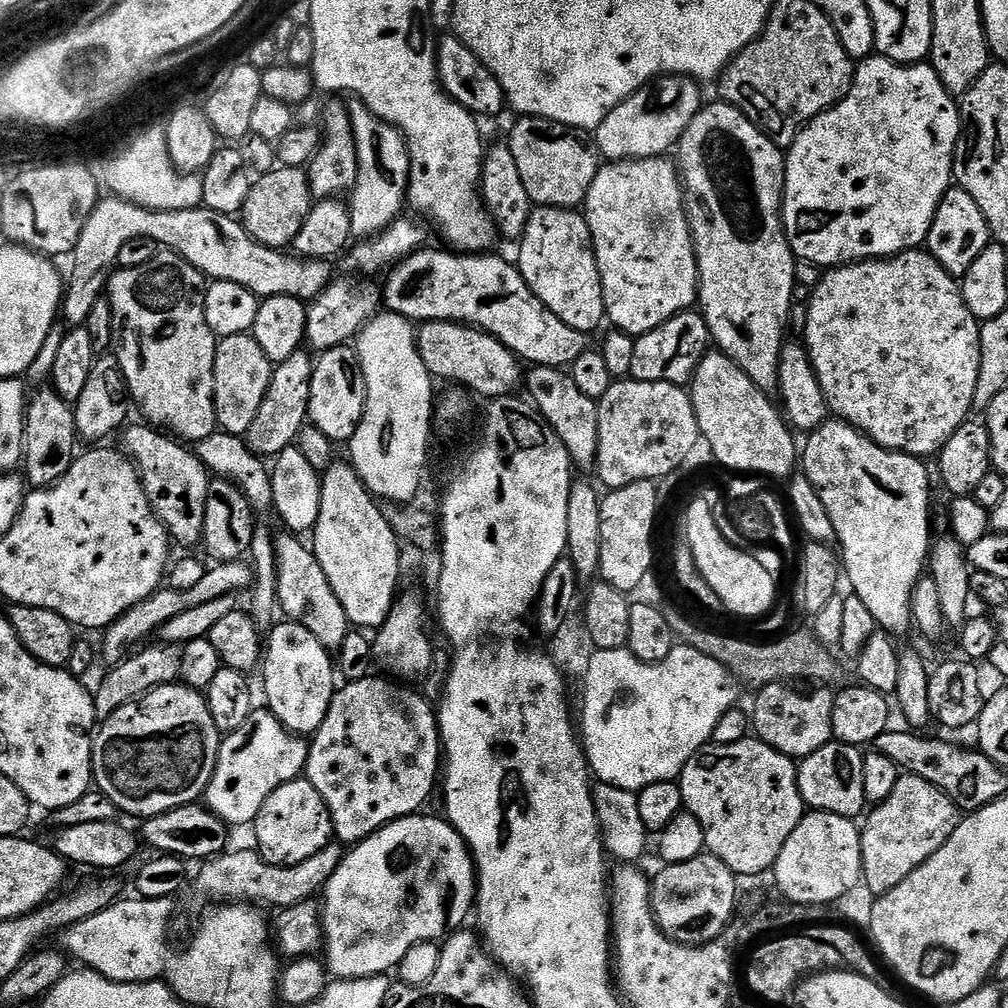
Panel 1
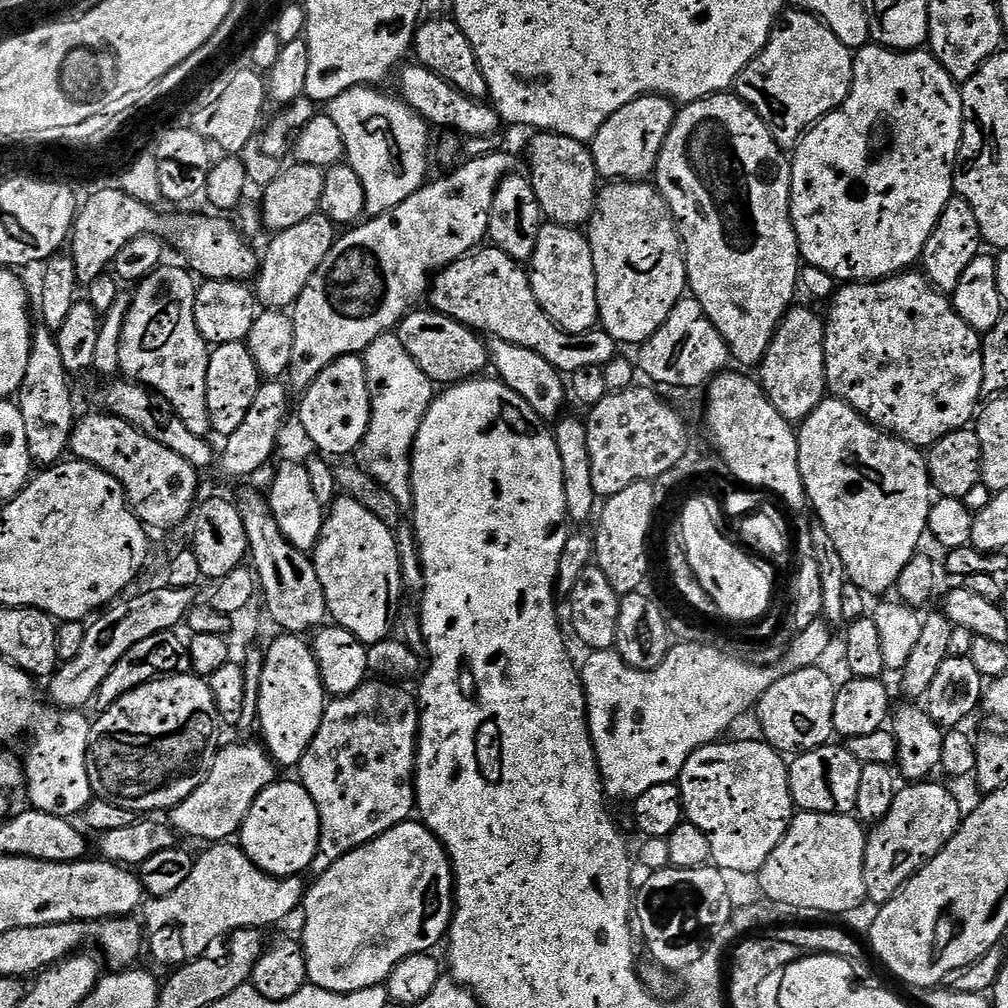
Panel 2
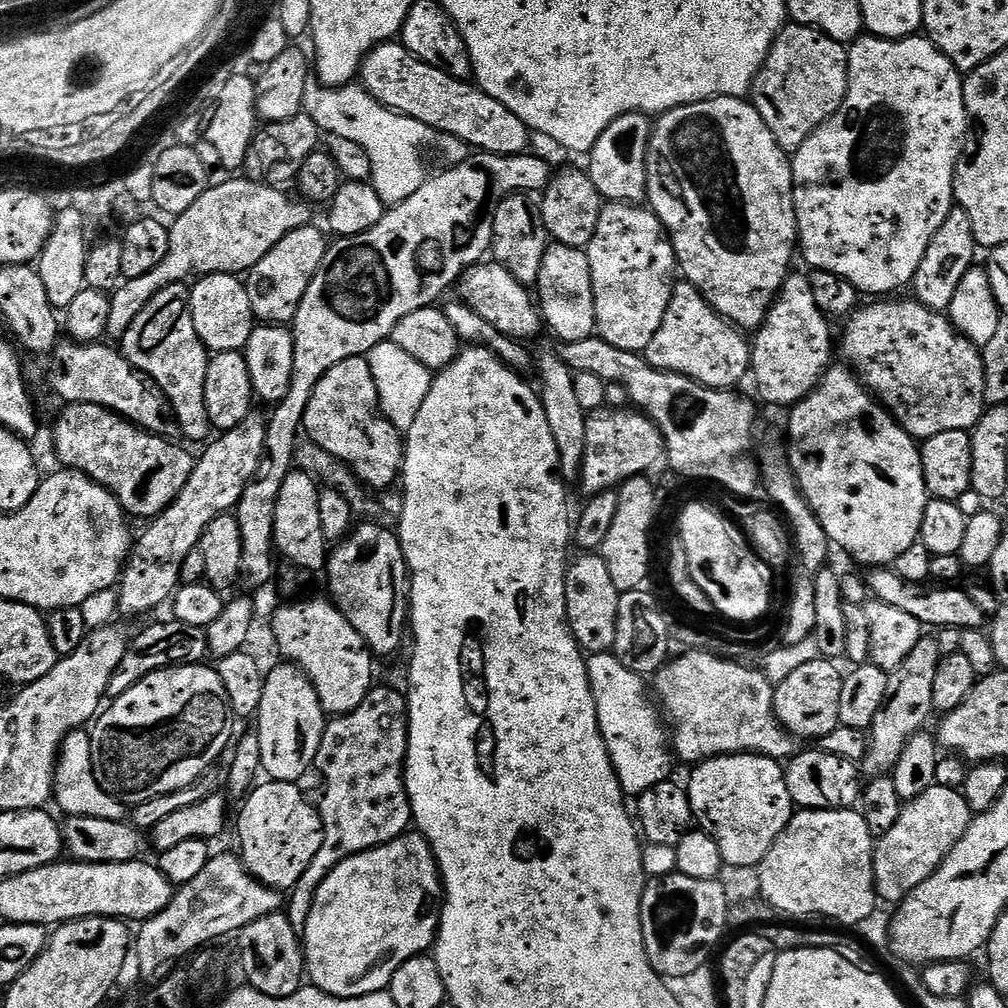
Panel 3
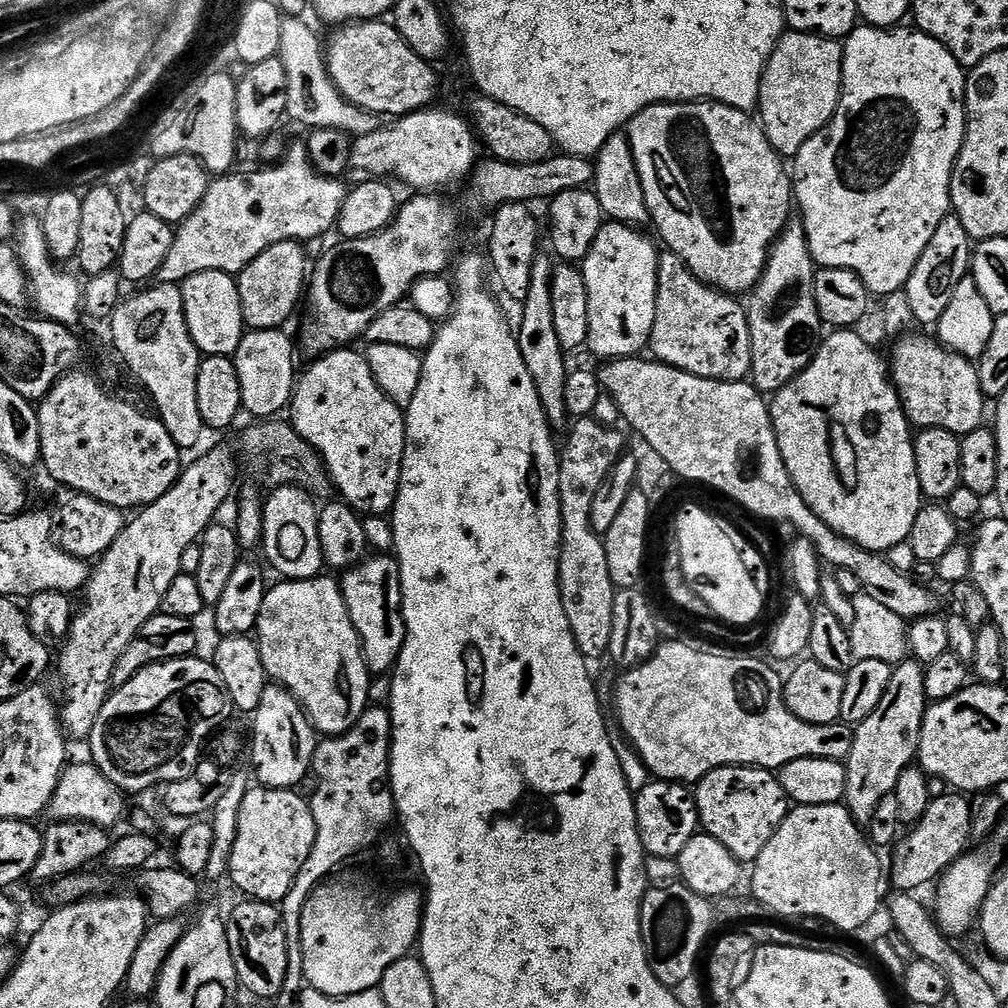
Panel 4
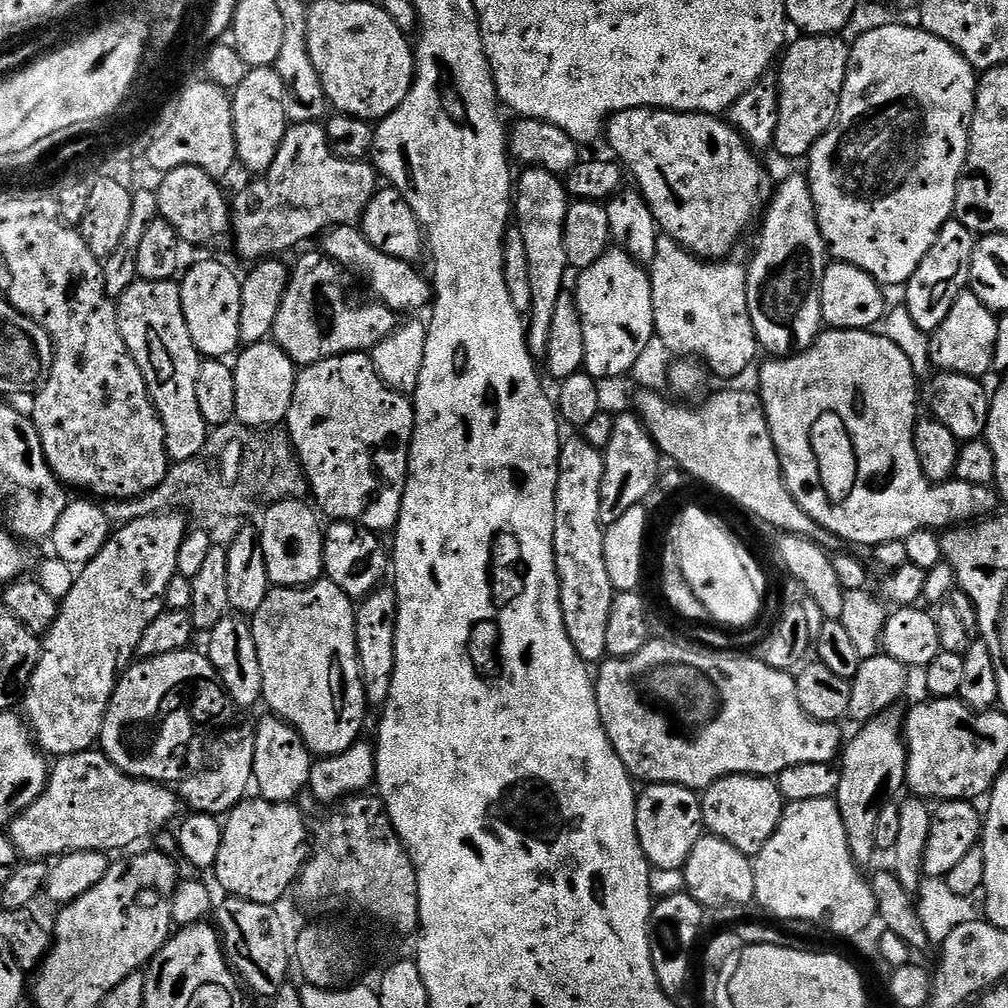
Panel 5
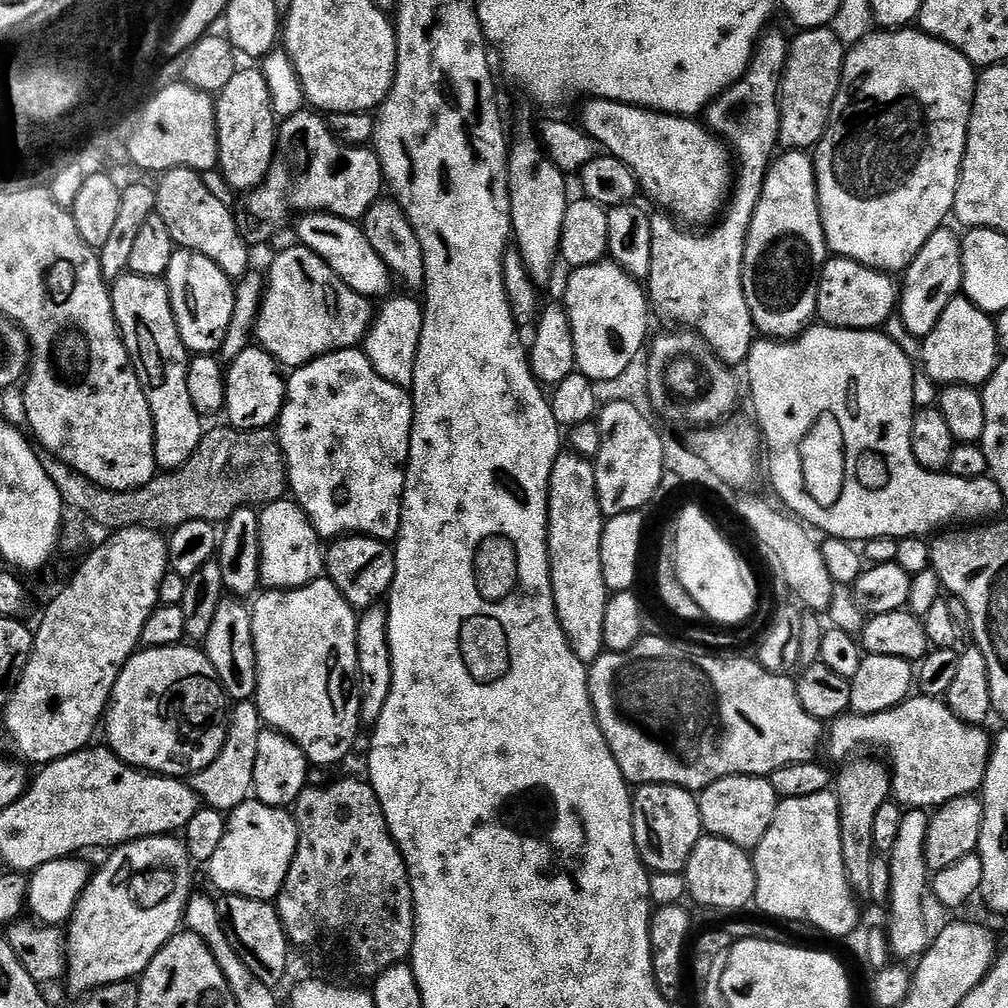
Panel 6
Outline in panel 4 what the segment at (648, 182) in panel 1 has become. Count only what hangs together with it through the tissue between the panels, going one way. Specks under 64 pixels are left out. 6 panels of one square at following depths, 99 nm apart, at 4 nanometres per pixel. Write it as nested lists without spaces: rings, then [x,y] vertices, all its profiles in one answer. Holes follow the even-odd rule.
[[[606,222],[582,261],[588,295],[587,347],[594,355],[604,356],[600,358],[605,361],[640,356],[652,338],[661,253],[656,252],[657,241],[640,232],[639,227],[630,224]]]

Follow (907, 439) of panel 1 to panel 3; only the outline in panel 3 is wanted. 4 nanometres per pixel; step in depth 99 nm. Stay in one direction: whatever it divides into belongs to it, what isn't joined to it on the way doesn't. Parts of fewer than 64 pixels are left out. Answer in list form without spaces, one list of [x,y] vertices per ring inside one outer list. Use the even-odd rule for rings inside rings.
[[[880,298],[875,302],[868,302],[872,304],[866,305],[867,303],[865,303],[863,306],[857,307],[856,311],[847,317],[846,324],[848,324],[848,329],[844,332],[844,356],[849,361],[845,361],[850,365],[852,371],[856,373],[860,383],[874,393],[876,399],[895,416],[898,423],[917,441],[923,442],[934,438],[934,434],[946,434],[946,430],[968,432],[980,421],[986,407],[984,398],[984,358],[981,349],[969,342],[955,328],[944,312],[935,312],[935,310],[927,308],[925,304],[921,304],[915,298],[909,298],[909,300],[896,299],[900,298]]]

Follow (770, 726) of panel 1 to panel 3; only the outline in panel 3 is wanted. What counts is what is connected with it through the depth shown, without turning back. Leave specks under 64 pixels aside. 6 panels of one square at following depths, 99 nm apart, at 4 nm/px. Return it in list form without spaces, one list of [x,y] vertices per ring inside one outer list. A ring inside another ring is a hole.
[[[819,658],[807,662],[804,666],[790,674],[781,684],[774,688],[774,710],[776,711],[777,722],[784,727],[789,736],[796,737],[797,741],[812,740],[818,742],[826,734],[830,734],[838,727],[841,727],[840,715],[838,714],[838,701],[842,698],[842,686],[844,676],[836,669],[837,665],[831,660]]]

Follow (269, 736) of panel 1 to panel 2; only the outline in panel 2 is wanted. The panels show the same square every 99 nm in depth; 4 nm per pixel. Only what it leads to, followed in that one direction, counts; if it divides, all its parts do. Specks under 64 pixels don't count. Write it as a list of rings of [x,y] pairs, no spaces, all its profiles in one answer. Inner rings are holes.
[[[263,743],[228,744],[217,751],[216,761],[202,786],[190,794],[175,808],[167,813],[166,820],[181,837],[193,836],[204,842],[224,842],[235,837],[244,824],[254,798],[262,794],[264,788],[276,783],[278,764]]]

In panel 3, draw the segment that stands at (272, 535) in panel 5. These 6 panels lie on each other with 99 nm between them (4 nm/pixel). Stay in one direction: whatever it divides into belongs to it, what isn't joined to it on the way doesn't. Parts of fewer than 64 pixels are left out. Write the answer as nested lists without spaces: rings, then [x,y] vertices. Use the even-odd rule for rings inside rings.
[[[293,470],[282,482],[274,510],[274,548],[281,552],[297,569],[316,572],[325,567],[330,548],[322,534],[321,517],[318,515],[320,488],[311,476]]]

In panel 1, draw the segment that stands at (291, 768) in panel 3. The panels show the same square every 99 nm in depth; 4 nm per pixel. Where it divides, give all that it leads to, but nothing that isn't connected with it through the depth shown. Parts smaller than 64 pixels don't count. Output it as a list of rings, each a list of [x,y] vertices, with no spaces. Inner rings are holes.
[[[280,622],[266,636],[266,647],[262,652],[262,669],[264,668],[264,696],[268,699],[267,711],[272,712],[282,722],[282,726],[301,737],[311,737],[326,718],[330,702],[338,691],[338,672],[334,667],[333,657],[318,639],[314,638],[305,626],[291,622]]]

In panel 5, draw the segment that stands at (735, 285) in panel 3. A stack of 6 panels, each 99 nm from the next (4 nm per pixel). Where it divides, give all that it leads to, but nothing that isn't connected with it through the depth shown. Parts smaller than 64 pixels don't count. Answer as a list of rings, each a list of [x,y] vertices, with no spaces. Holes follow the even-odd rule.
[[[631,108],[611,117],[606,124],[606,136],[607,132],[608,144],[617,152],[615,155],[622,161],[623,167],[636,175],[635,187],[650,206],[661,233],[677,240],[693,256],[719,261],[723,257],[720,255],[730,251],[739,242],[740,235],[752,223],[757,223],[769,203],[774,184],[768,181],[767,170],[752,153],[755,151],[748,141],[719,115],[670,112],[662,108]]]

